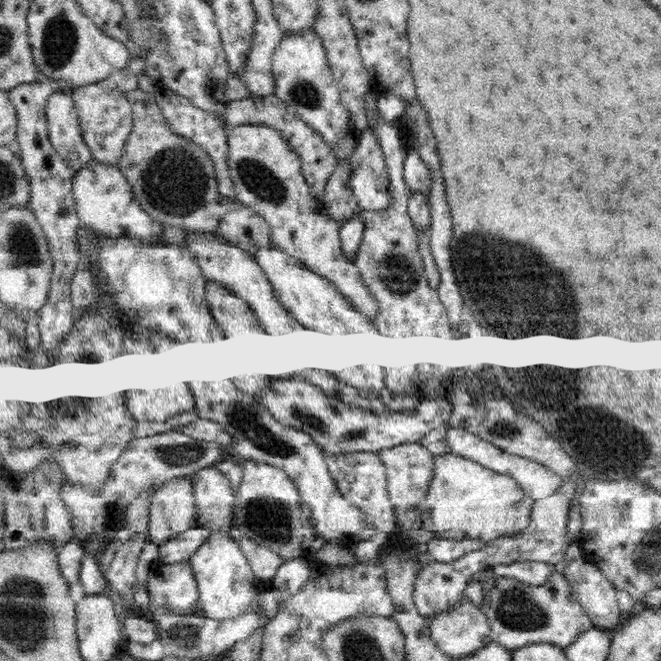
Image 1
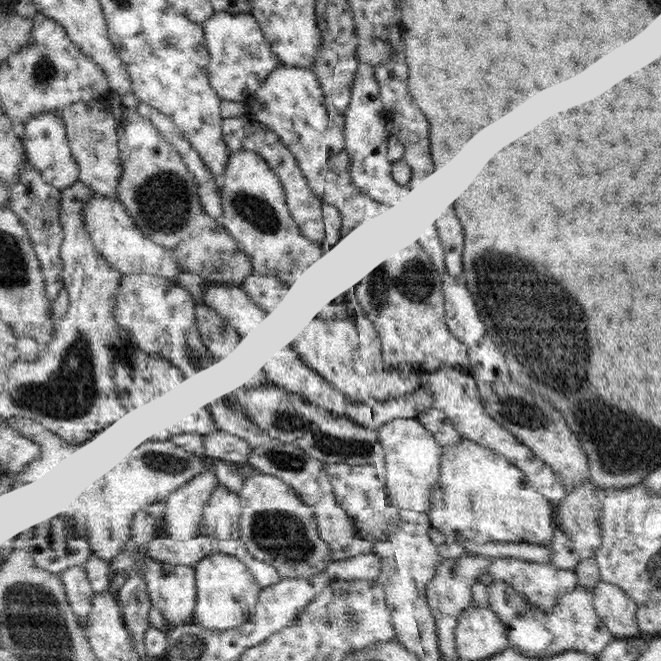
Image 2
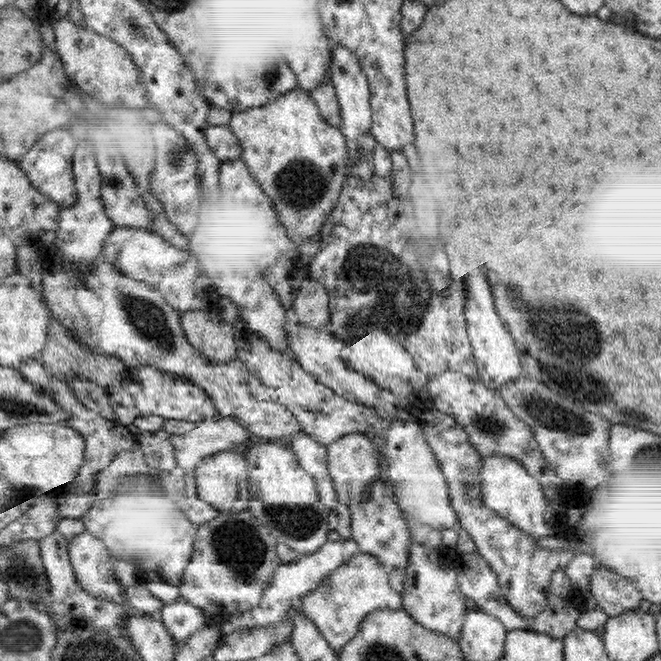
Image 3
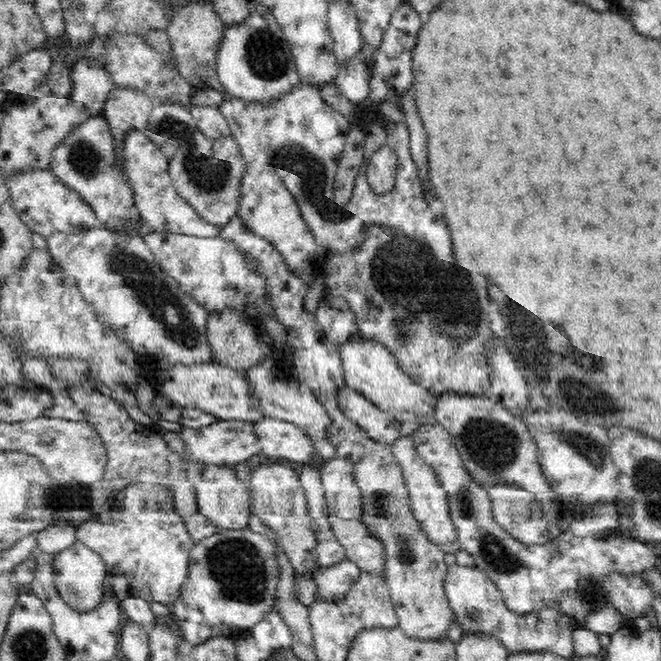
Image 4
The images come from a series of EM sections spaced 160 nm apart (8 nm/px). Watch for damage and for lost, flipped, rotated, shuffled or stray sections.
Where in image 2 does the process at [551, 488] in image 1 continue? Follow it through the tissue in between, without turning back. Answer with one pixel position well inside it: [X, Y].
[457, 394]

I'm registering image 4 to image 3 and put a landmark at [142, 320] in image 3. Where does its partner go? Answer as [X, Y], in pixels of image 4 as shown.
[175, 319]

